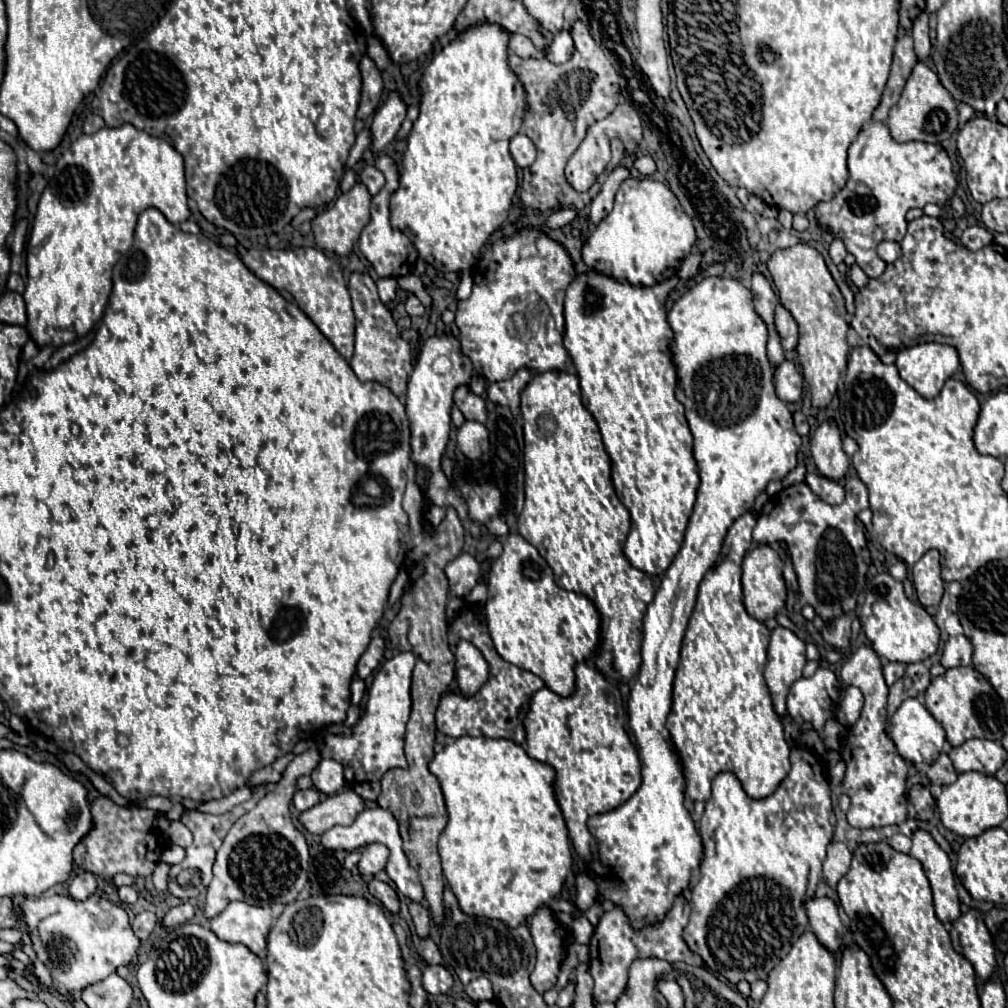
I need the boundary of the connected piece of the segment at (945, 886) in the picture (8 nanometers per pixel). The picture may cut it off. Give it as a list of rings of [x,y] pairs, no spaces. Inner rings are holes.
[[[923,830],[913,834],[913,846],[909,852],[923,864],[923,870],[931,882],[933,898],[935,898],[935,912],[943,924],[955,922],[961,914],[961,902],[955,888],[955,876],[951,870],[951,862],[947,854],[937,846],[937,842]]]

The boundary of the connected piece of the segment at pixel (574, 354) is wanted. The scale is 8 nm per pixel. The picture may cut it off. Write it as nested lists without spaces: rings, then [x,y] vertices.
[[[587,270],[577,274],[565,296],[563,346],[577,368],[583,404],[599,424],[611,460],[615,492],[631,514],[631,532],[623,544],[623,554],[635,568],[653,576],[665,574],[679,552],[699,486],[699,472],[693,458],[693,436],[685,420],[683,404],[675,398],[677,370],[669,352],[673,332],[667,324],[665,300],[678,282],[679,277],[675,275],[651,288],[635,288]]]

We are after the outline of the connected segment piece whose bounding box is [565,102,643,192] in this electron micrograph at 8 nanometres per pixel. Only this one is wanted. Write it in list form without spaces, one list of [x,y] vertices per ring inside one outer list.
[[[627,102],[625,104],[619,104],[607,118],[595,122],[585,140],[581,142],[581,146],[577,148],[577,152],[571,156],[571,160],[567,162],[567,168],[565,168],[565,176],[569,180],[569,184],[575,188],[575,190],[581,190],[581,192],[587,192],[591,188],[591,184],[597,180],[597,176],[605,170],[605,166],[609,164],[611,160],[611,154],[609,154],[609,142],[613,138],[619,138],[623,144],[625,144],[625,150],[631,154],[631,156],[637,156],[639,154],[639,144],[641,144],[641,138],[643,138],[643,128],[641,128],[641,118],[639,114],[635,112],[635,108],[631,108]]]

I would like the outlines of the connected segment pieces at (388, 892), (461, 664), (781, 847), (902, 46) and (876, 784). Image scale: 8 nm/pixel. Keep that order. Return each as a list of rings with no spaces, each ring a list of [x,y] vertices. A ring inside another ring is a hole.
[[[371,880],[369,882],[369,892],[379,900],[379,902],[383,902],[383,906],[389,910],[389,912],[399,912],[399,898],[397,898],[397,894],[395,894],[395,890],[389,886],[389,884],[385,884],[385,882],[381,882],[381,880]]]
[[[461,640],[455,650],[455,678],[461,694],[473,696],[489,676],[489,666],[483,654],[467,640]]]
[[[793,748],[787,778],[763,800],[749,798],[733,772],[719,772],[713,778],[713,794],[705,802],[705,812],[699,822],[699,834],[703,840],[701,878],[691,890],[691,918],[683,932],[683,940],[705,960],[711,972],[733,984],[739,980],[755,982],[767,978],[809,926],[805,901],[815,895],[823,879],[820,866],[827,856],[827,844],[833,838],[829,782],[825,768],[815,768],[813,760],[817,758],[807,748]],[[815,876],[819,878],[815,882],[817,886],[811,886]]]
[[[911,36],[899,38],[897,46],[895,46],[893,66],[891,66],[891,74],[889,74],[887,86],[883,90],[879,106],[873,112],[875,120],[879,120],[879,122],[887,120],[887,114],[889,114],[891,106],[895,106],[895,102],[899,100],[899,96],[903,92],[903,86],[905,86],[905,82],[907,82],[907,78],[909,78],[915,62],[917,62],[917,56],[913,52],[913,38]]]
[[[861,646],[855,650],[855,654],[841,668],[841,680],[847,686],[857,686],[865,696],[861,718],[849,728],[845,747],[847,752],[841,753],[847,762],[843,790],[851,798],[847,822],[855,828],[881,828],[901,824],[907,818],[907,764],[885,734],[885,706],[889,688],[883,680],[879,656],[871,650],[871,646]]]

